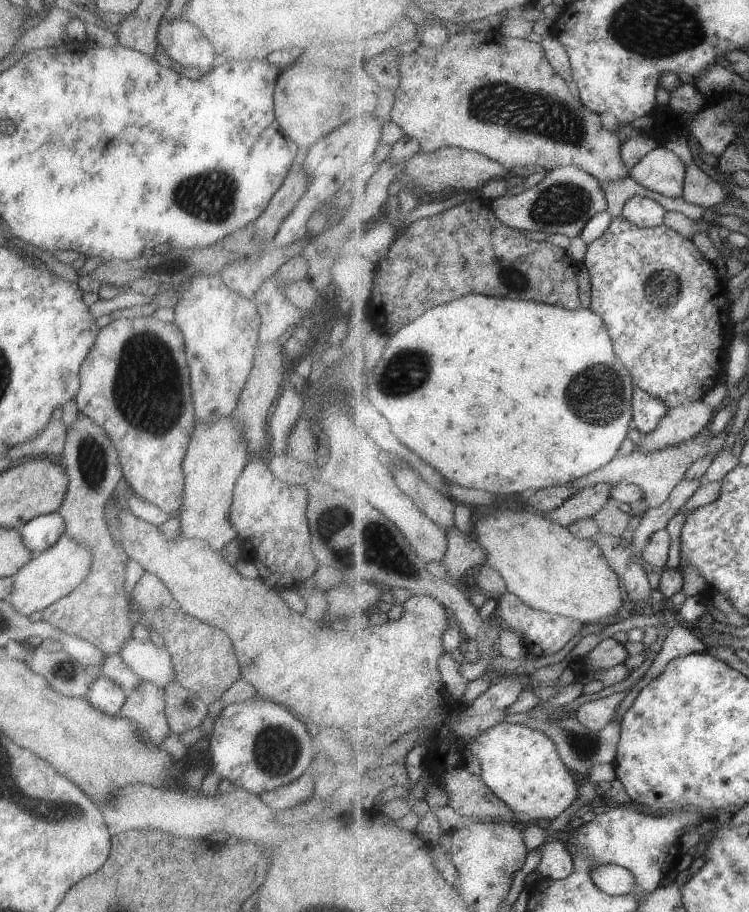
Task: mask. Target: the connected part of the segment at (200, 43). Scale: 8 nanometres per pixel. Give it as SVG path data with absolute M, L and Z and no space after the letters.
M182 17L161 19L156 36L169 58L184 67L198 68L207 73L220 62L206 35Z

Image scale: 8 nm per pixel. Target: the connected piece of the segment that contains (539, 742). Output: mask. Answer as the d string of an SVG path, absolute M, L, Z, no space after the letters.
M506 721L481 734L469 748L482 764L482 775L490 788L515 811L529 814L533 821L556 820L580 796L571 768L548 733Z

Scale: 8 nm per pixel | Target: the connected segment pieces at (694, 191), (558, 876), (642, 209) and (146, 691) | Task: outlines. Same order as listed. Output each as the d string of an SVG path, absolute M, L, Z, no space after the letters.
M690 165L684 191L686 201L708 209L724 202L727 196L733 196L727 186L708 176L700 166Z
M559 837L557 841L544 844L542 851L542 862L536 870L546 881L566 880L575 873L575 855L570 852L566 838Z
M637 196L626 204L623 215L634 224L646 228L656 228L665 223L666 208L657 200Z
M142 681L127 693L119 714L137 724L147 745L154 743L160 747L171 732L165 715L165 689L152 681Z

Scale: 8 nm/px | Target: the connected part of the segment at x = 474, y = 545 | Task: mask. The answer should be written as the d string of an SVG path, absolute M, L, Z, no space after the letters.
M457 527L447 528L445 531L449 535L449 551L442 564L448 570L448 580L454 582L473 566L487 564L489 554L480 540Z

